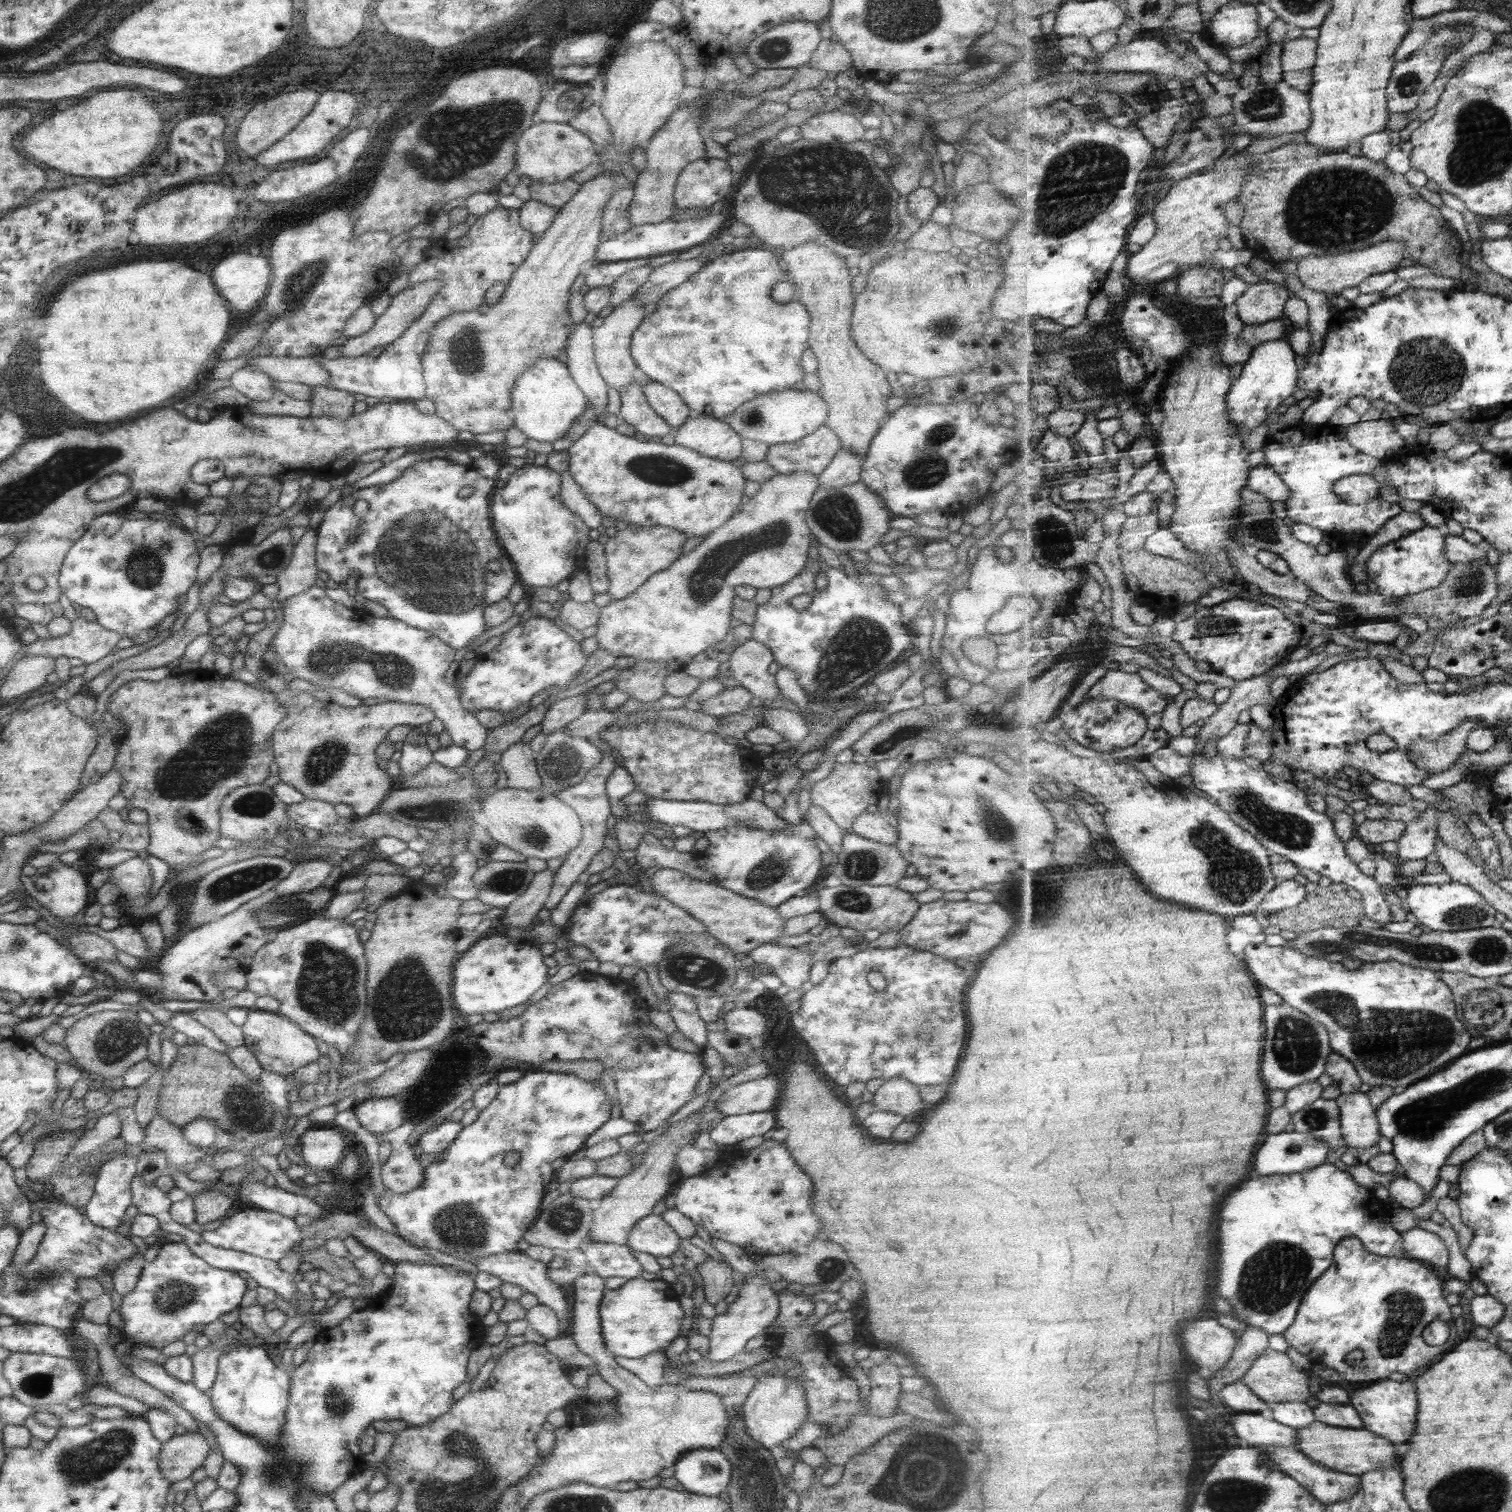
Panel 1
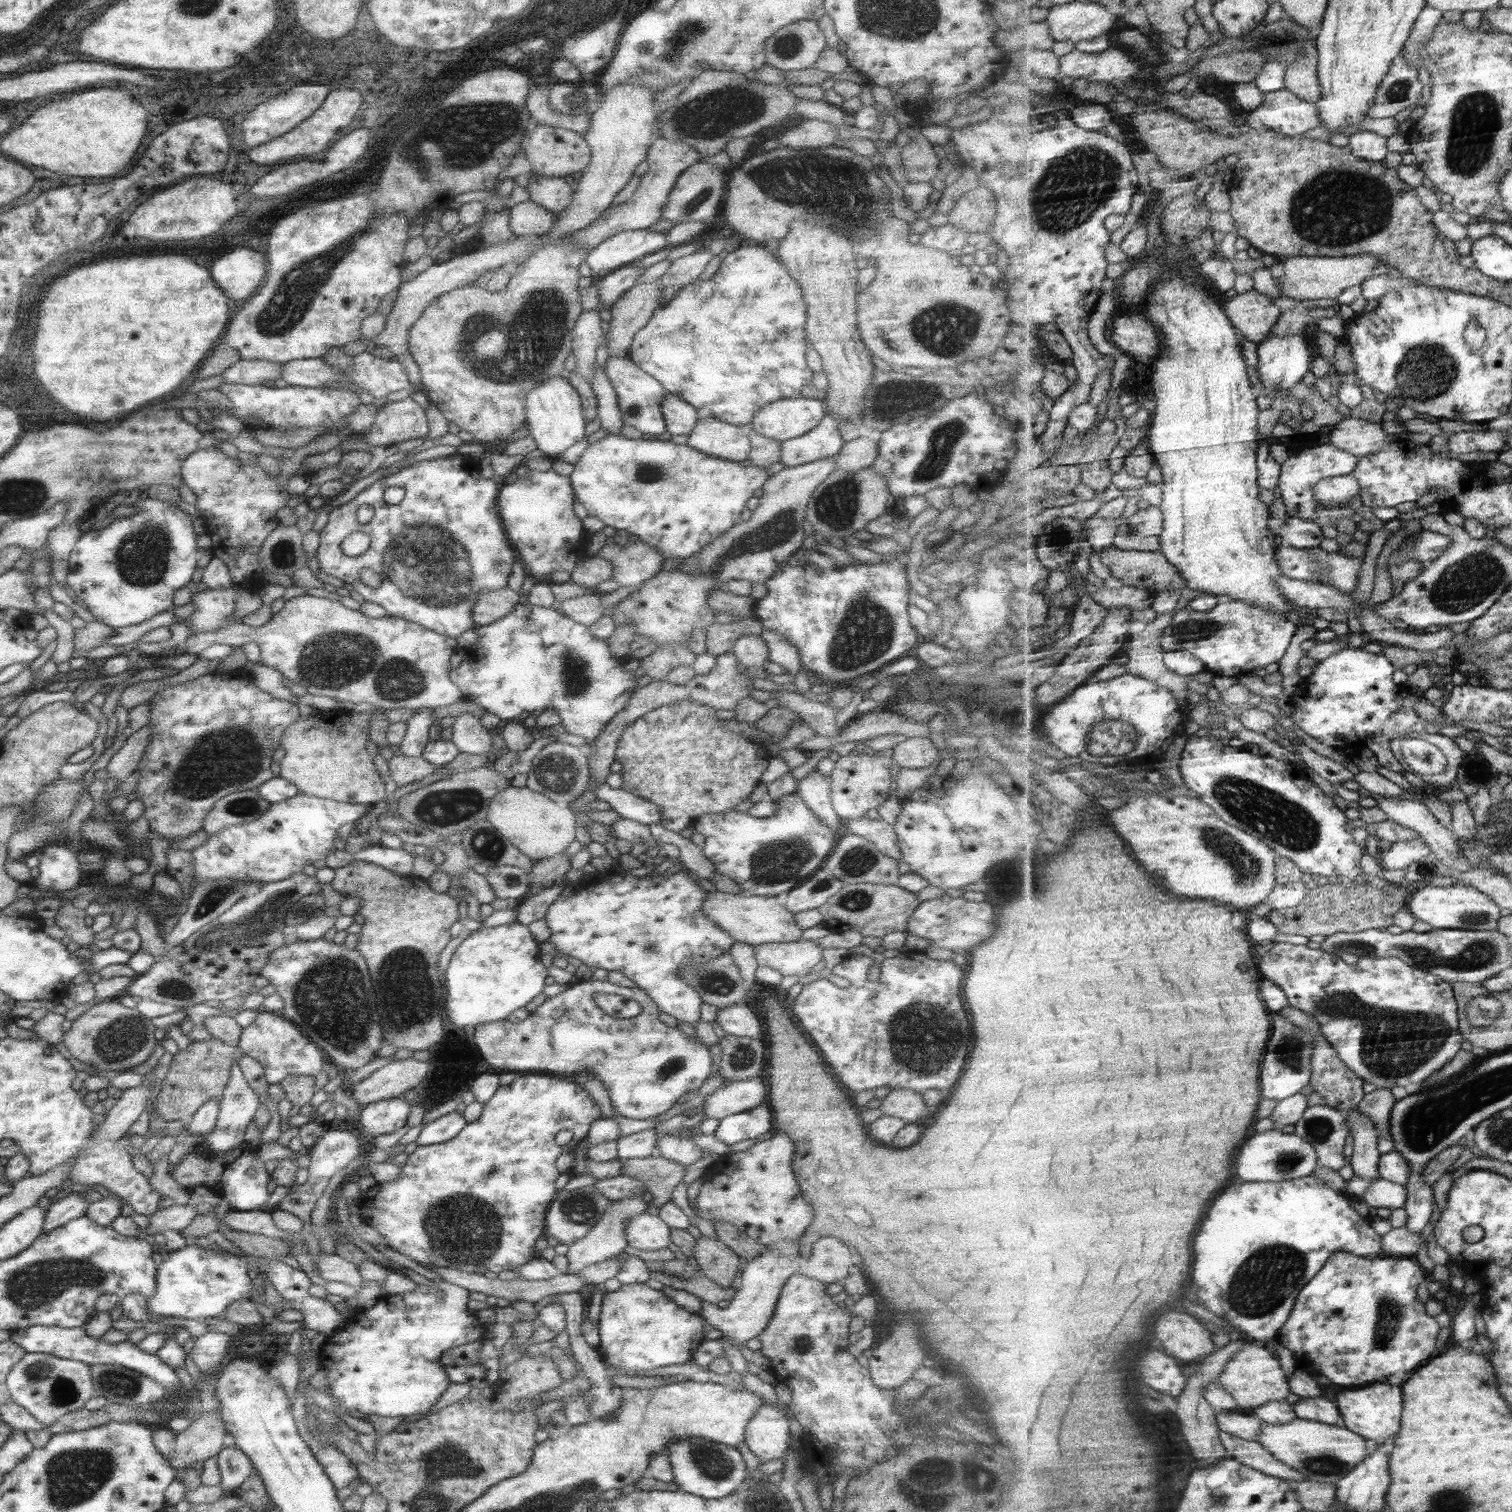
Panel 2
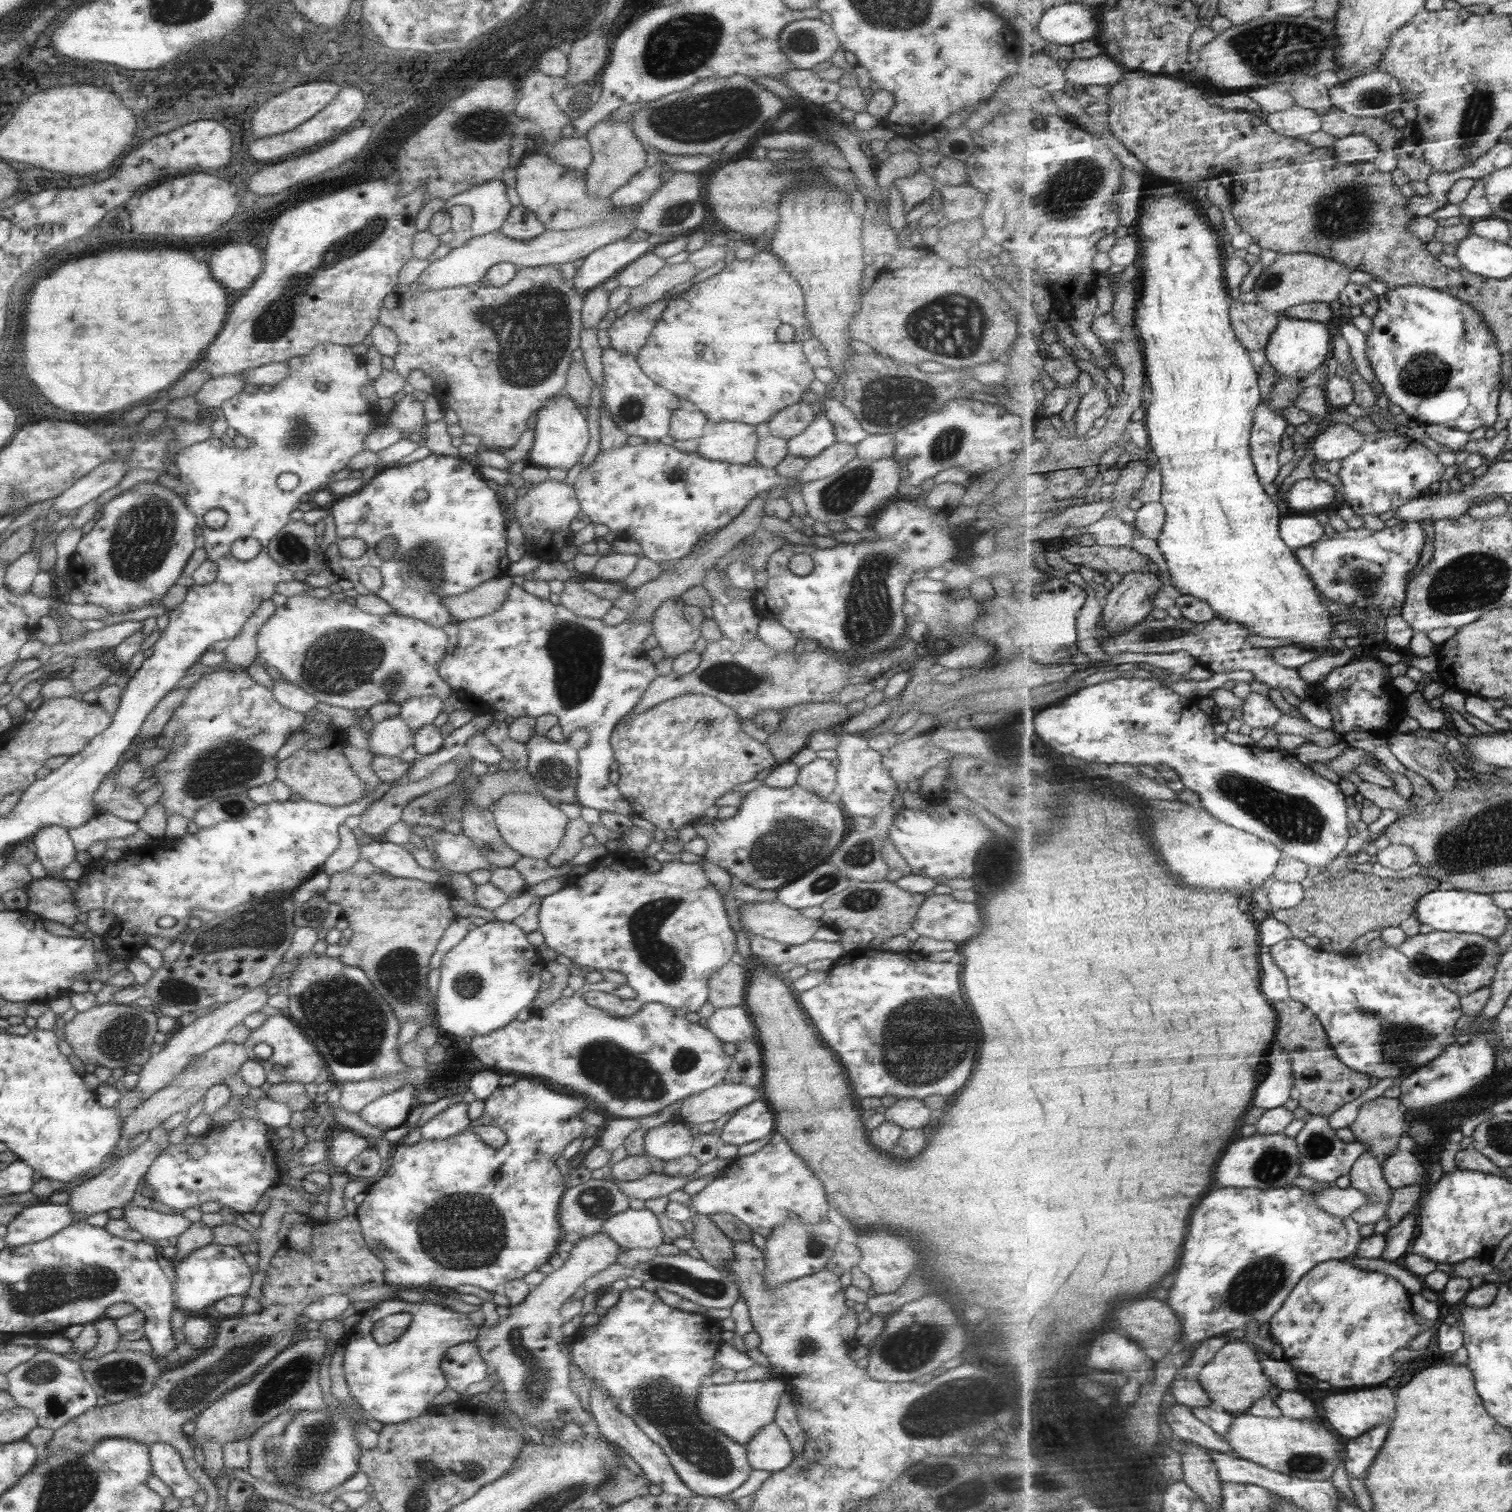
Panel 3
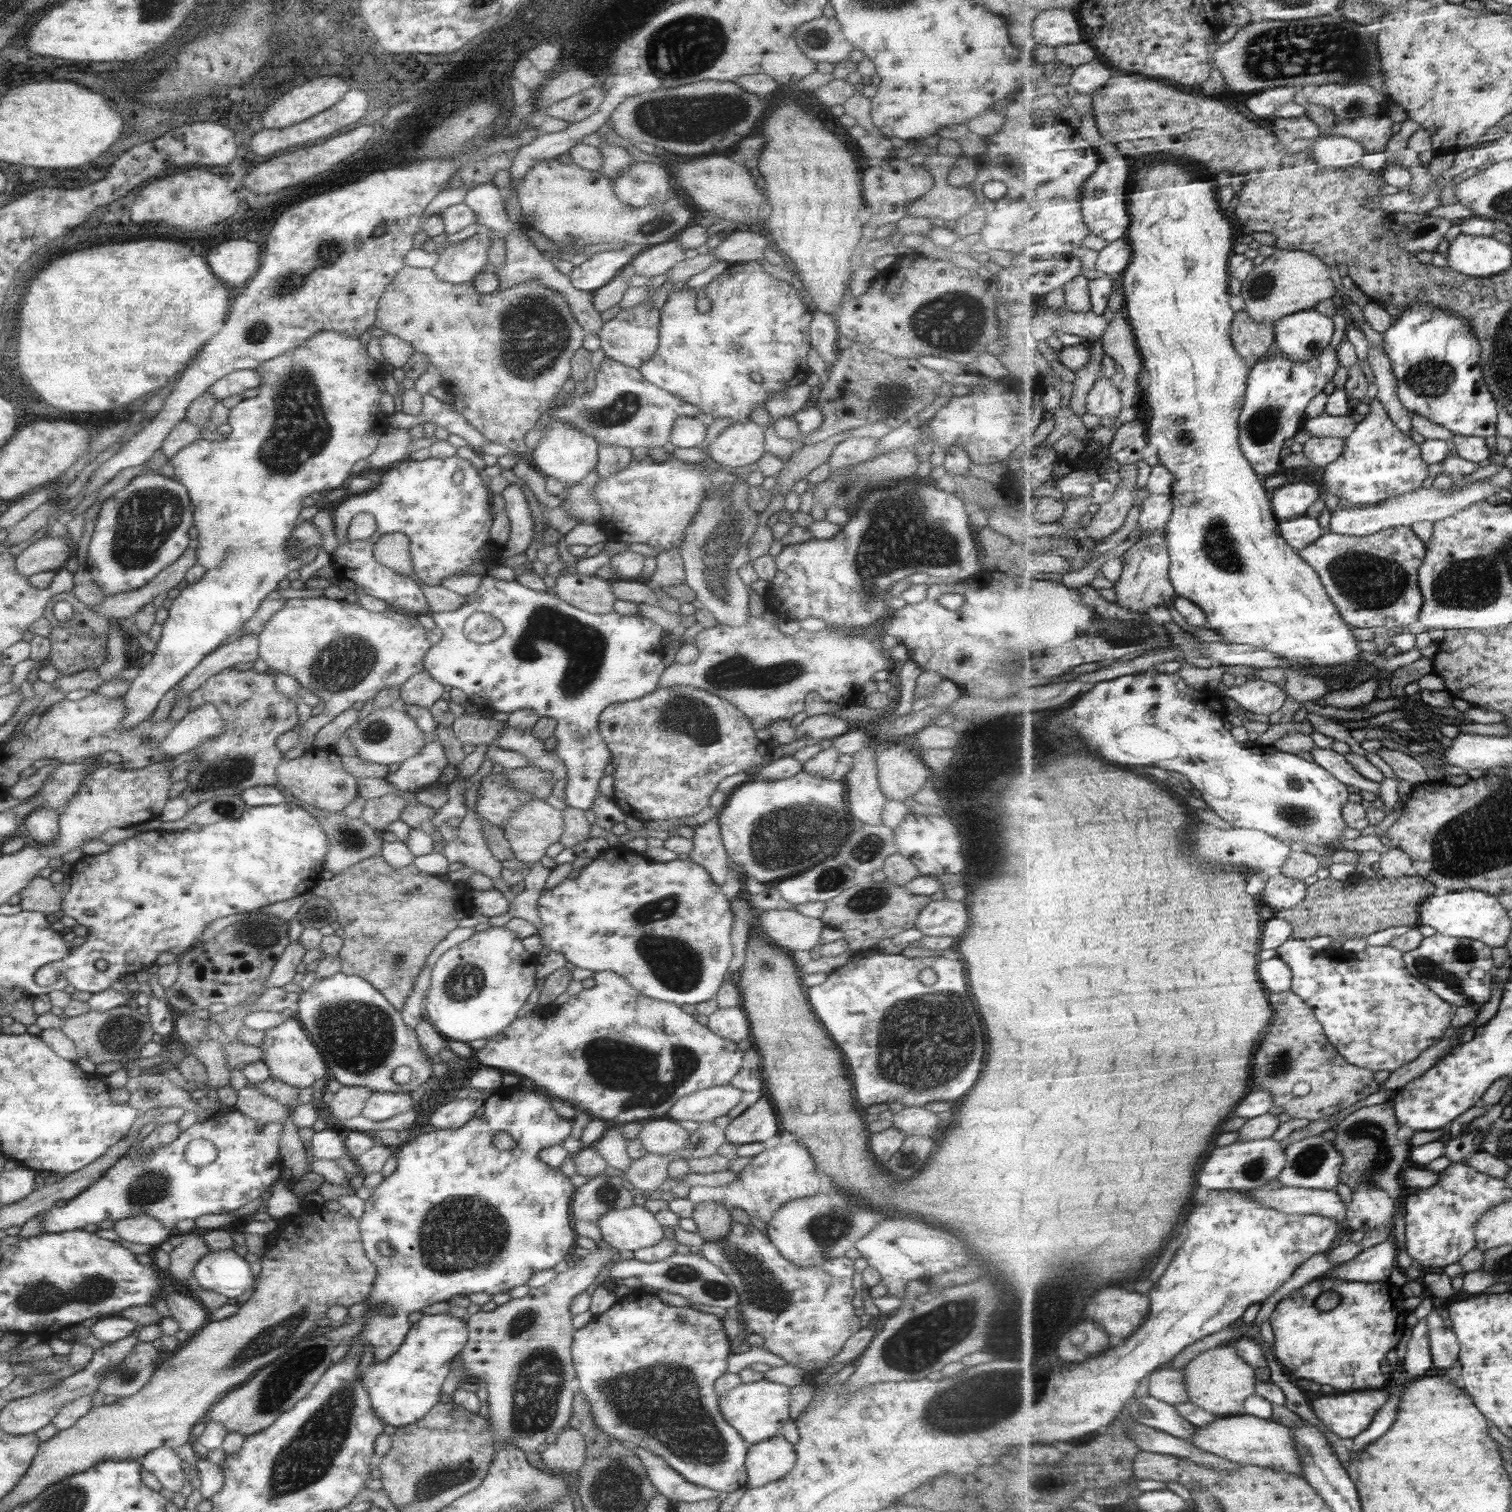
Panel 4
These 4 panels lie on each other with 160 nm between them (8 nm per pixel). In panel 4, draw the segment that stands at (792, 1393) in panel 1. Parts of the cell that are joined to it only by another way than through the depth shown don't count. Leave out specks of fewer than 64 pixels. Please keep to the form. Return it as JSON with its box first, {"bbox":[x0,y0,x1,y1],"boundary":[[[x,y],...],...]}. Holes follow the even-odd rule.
{"bbox":[744,1436,795,1488],"boundary":[[[772,1436],[758,1443],[748,1445],[744,1458],[747,1488],[755,1488],[776,1481],[795,1462],[793,1445],[783,1437]]]}

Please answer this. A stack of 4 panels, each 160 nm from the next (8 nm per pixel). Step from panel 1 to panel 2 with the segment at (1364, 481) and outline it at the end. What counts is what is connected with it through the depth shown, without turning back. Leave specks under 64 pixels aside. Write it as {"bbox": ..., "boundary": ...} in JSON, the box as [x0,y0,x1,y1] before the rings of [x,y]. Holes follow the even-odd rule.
{"bbox":[1314,474,1360,508],"boundary":[[[1354,474],[1345,476],[1332,476],[1331,478],[1324,478],[1314,488],[1316,499],[1324,504],[1327,508],[1346,507],[1349,500],[1353,500],[1356,496],[1360,496],[1360,482]]]}

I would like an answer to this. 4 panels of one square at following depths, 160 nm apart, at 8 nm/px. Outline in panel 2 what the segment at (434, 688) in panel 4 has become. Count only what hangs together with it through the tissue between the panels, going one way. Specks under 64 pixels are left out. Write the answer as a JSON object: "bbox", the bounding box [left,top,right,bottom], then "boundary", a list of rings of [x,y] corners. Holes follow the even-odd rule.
{"bbox":[398,709,434,758],"boundary":[[[417,709],[417,711],[413,711],[414,713],[408,718],[408,720],[406,720],[406,729],[404,735],[402,736],[402,739],[398,744],[402,756],[413,758],[421,757],[421,753],[423,753],[424,744],[429,741],[429,726],[431,726],[431,723],[434,721],[432,719],[432,714],[430,713],[431,710],[433,709]]]}

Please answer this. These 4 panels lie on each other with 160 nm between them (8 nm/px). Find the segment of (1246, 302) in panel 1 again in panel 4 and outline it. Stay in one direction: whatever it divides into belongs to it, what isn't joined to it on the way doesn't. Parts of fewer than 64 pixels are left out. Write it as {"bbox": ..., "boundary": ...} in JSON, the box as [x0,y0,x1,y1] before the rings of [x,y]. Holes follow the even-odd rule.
{"bbox":[1232,309,1276,368],"boundary":[[[1245,309],[1237,311],[1232,324],[1232,340],[1253,368],[1276,343],[1274,324],[1256,321]]]}

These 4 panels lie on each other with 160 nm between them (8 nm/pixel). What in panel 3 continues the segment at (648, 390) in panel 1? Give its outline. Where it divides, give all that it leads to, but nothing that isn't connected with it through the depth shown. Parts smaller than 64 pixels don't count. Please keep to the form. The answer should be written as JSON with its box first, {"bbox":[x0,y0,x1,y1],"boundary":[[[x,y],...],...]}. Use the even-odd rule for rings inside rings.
{"bbox":[668,407,707,441],"boundary":[[[677,407],[668,422],[668,436],[674,441],[698,440],[705,434],[707,426],[706,416],[702,412]]]}

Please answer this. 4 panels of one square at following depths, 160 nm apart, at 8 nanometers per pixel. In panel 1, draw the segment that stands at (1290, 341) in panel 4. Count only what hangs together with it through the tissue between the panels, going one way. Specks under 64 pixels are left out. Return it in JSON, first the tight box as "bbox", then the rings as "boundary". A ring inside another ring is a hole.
{"bbox":[1227,338,1299,438],"boundary":[[[1284,338],[1271,340],[1252,349],[1251,356],[1243,364],[1240,376],[1234,380],[1227,395],[1228,413],[1231,421],[1239,427],[1240,436],[1245,438],[1251,434],[1269,418],[1271,412],[1275,412],[1285,402],[1285,398],[1294,396],[1299,375],[1297,353]]]}

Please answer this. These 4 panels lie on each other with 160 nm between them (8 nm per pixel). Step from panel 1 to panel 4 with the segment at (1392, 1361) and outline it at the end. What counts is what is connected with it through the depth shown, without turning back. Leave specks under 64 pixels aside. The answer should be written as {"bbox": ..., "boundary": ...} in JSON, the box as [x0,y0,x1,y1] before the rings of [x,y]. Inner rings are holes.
{"bbox":[1269,1277,1411,1390],"boundary":[[[1319,1277],[1283,1298],[1269,1322],[1275,1336],[1275,1358],[1295,1376],[1319,1384],[1329,1384],[1337,1390],[1359,1390],[1381,1388],[1388,1382],[1389,1378],[1385,1378],[1385,1375],[1389,1374],[1383,1374],[1381,1366],[1387,1354],[1397,1348],[1405,1330],[1410,1327],[1411,1312],[1405,1308],[1405,1296],[1401,1287],[1389,1280],[1367,1282]]]}

